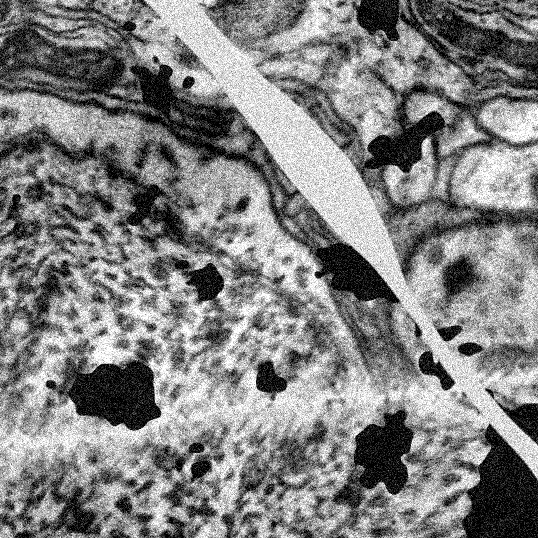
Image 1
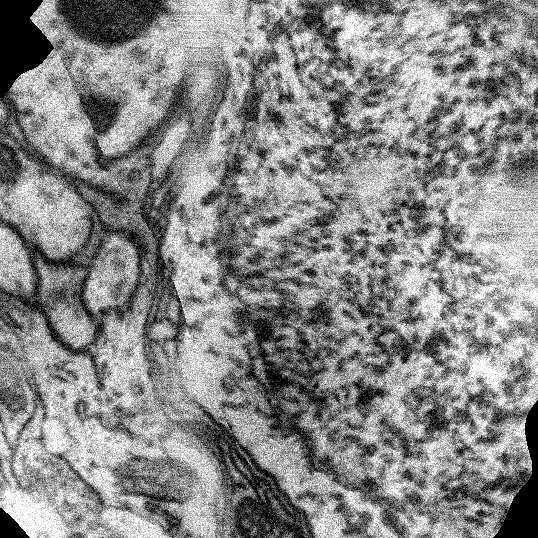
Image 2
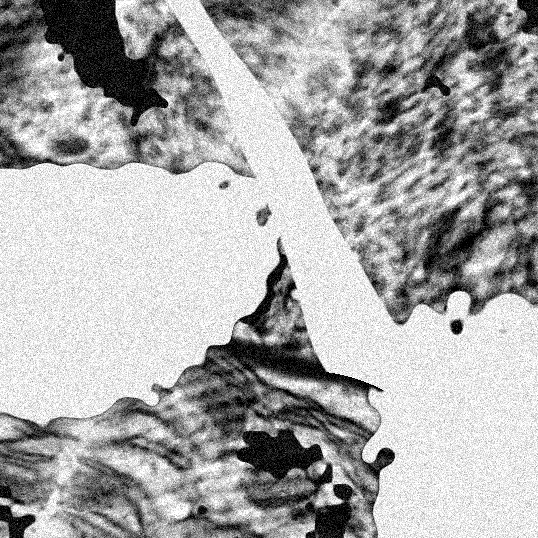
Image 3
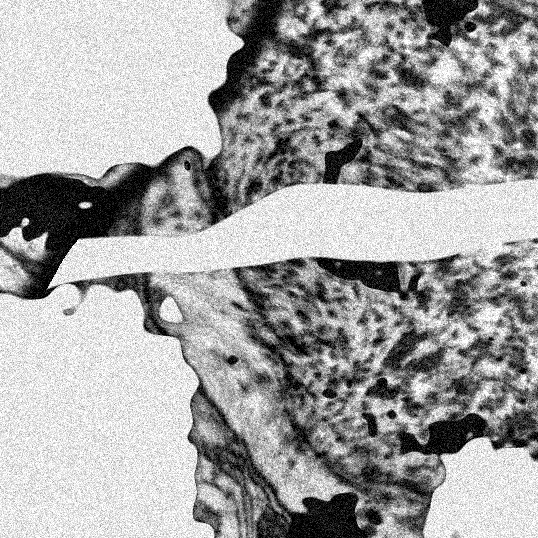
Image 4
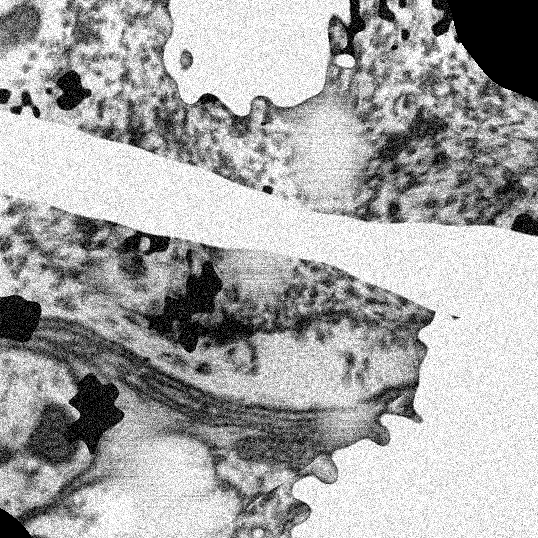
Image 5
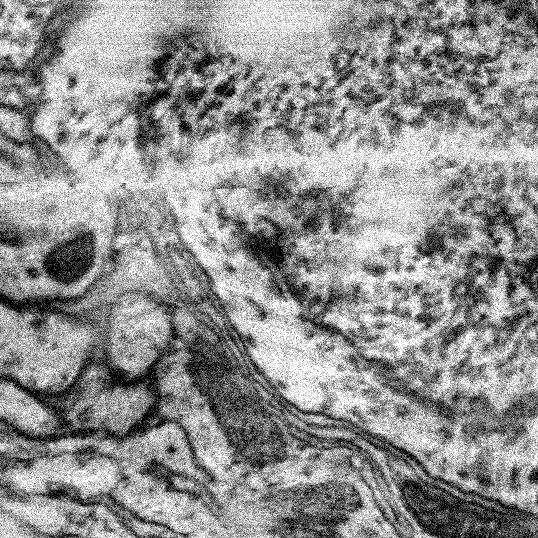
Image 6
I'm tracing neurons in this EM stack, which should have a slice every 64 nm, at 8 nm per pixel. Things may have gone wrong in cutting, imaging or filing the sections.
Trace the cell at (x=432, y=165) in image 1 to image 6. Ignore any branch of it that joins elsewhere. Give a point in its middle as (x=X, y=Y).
(x=140, y=328)

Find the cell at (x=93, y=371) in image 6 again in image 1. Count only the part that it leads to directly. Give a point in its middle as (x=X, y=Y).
(x=454, y=129)

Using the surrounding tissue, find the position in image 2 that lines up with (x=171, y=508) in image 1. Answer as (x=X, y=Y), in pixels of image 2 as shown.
(x=472, y=116)

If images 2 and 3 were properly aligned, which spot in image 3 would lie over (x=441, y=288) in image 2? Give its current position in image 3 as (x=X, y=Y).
(x=465, y=164)

